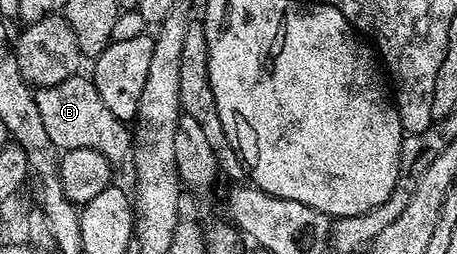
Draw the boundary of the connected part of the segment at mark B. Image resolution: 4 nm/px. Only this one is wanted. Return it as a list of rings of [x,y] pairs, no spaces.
[[[83,75],[71,76],[55,86],[38,88],[35,93],[37,107],[44,121],[45,133],[56,149],[72,151],[74,147],[93,147],[109,161],[119,159],[133,147],[133,135],[128,124],[113,117],[106,108],[94,82]]]

